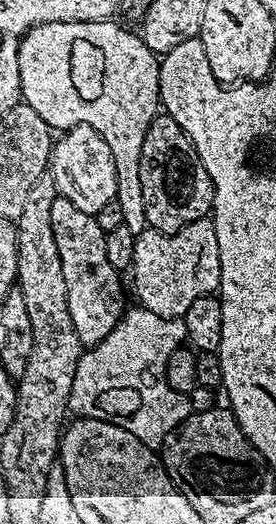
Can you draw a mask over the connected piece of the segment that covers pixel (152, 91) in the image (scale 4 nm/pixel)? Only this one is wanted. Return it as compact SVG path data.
M113 19L97 20L96 22L48 22L47 24L37 24L35 28L29 28L25 36L21 37L18 42L18 66L20 68L20 82L22 83L22 100L28 106L32 106L32 110L36 110L36 114L40 114L40 118L44 118L44 122L48 122L51 130L65 130L67 128L75 128L83 124L84 126L92 126L92 130L96 130L96 134L100 134L100 138L104 138L104 142L108 142L108 146L112 150L112 162L116 162L116 209L122 215L121 223L129 228L131 232L137 234L147 227L146 215L144 214L144 194L140 190L140 146L144 142L144 134L148 134L148 126L154 121L154 117L160 112L160 97L158 95L158 66L159 57L152 51L148 50L148 46L144 46L141 35L137 31L129 32L126 28L114 24Z

